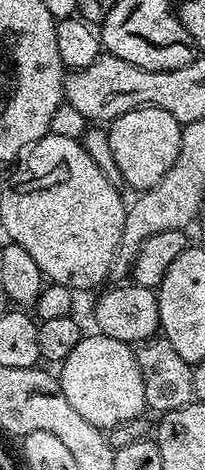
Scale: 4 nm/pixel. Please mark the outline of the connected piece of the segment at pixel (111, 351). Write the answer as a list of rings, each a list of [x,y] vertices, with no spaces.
[[[86,333],[75,344],[71,356],[59,366],[59,381],[63,396],[71,400],[79,416],[91,420],[102,428],[118,426],[132,418],[140,418],[147,407],[143,396],[143,376],[139,376],[139,364],[134,347],[103,333]]]

